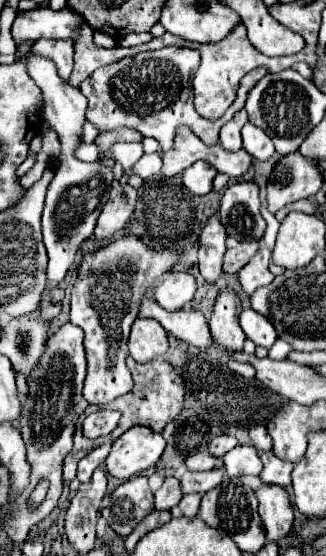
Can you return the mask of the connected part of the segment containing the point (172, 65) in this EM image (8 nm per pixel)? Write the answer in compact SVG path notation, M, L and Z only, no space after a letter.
M165 46L155 52L139 52L135 56L123 58L115 64L103 66L91 74L91 78L81 82L81 92L89 100L87 106L87 120L95 124L101 132L115 130L121 126L135 128L143 136L153 136L159 140L161 150L169 150L175 140L175 132L179 126L187 126L193 130L195 136L199 136L205 144L217 144L219 142L219 130L225 122L233 118L237 110L245 106L249 90L267 74L265 68L255 68L251 74L243 76L243 82L239 86L235 102L229 106L227 114L223 114L219 120L209 122L207 118L199 116L197 110L193 110L193 98L191 98L191 80L199 66L199 52L191 48L175 48Z

